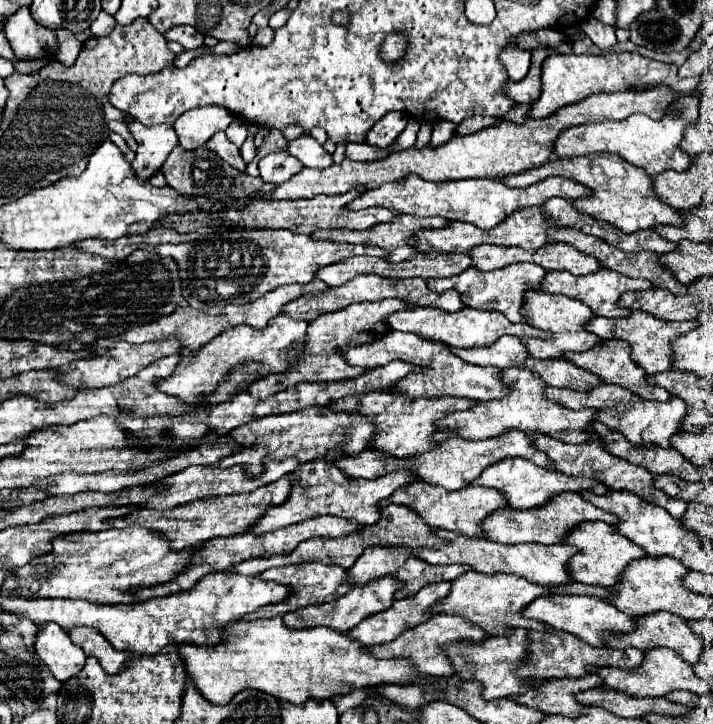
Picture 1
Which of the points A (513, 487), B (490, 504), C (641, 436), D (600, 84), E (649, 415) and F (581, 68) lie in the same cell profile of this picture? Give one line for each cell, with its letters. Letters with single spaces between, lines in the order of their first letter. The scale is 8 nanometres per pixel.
A
B
C E
D F

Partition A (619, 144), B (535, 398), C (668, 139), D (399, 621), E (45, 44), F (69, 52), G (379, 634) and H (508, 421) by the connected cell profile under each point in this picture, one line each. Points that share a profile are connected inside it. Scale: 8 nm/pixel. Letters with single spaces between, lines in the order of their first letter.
A C
B H
D G
E
F

